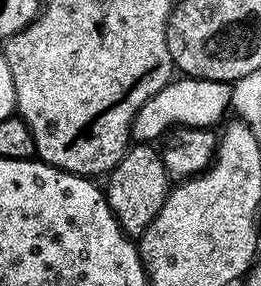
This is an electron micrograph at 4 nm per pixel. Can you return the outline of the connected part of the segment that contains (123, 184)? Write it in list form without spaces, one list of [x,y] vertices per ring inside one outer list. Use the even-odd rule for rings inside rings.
[[[149,143],[130,144],[129,150],[119,159],[115,168],[107,174],[109,186],[104,186],[105,198],[109,200],[111,211],[118,221],[133,221],[134,234],[144,233],[145,228],[155,219],[159,207],[163,207],[165,197],[171,188],[169,172],[165,170],[165,158],[160,148]]]

